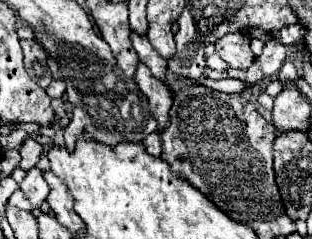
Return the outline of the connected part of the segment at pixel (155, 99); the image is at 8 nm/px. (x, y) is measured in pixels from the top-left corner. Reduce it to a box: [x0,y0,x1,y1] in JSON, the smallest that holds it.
[134,64,172,132]

